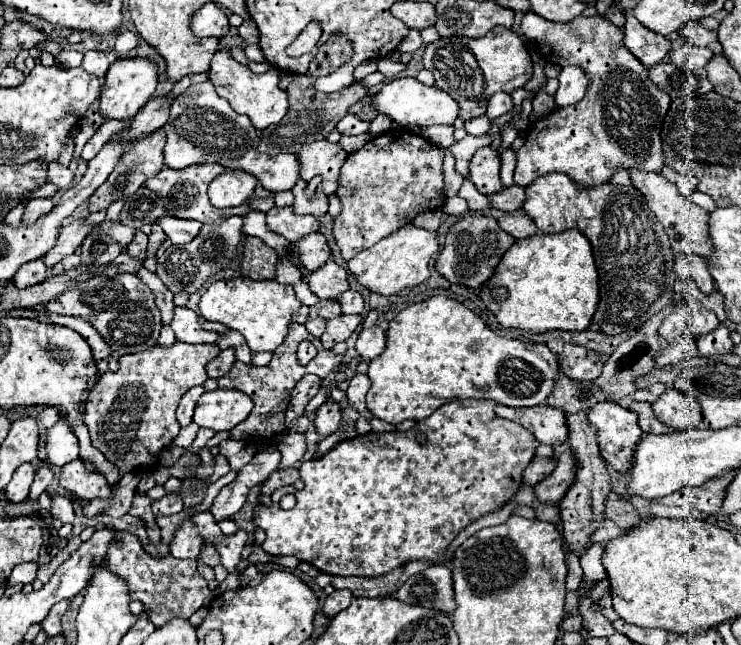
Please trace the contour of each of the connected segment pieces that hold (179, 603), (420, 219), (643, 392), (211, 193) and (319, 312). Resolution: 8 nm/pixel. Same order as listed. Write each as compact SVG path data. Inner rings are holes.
M124 531L114 533L108 545L106 563L110 565L112 573L128 581L130 597L142 601L146 609L150 609L150 621L156 627L162 627L164 623L176 617L188 619L196 609L200 609L202 605L208 605L212 599L208 581L196 569L196 559L180 561L180 559L174 559L172 555L164 559L154 559L142 549L134 533L124 533Z
M439 209L425 211L418 214L412 223L417 227L430 229L430 231L436 231L440 226L442 215L443 213Z
M654 383L654 385L650 385L650 387L638 389L638 391L632 395L632 399L634 399L634 401L648 401L648 403L652 403L652 401L656 401L664 391L666 391L666 385Z
M232 169L232 171L218 175L208 185L208 197L212 205L218 209L236 207L236 205L242 205L248 197L252 197L256 181L258 179L254 175L242 169Z
M320 299L314 307L310 307L310 317L324 317L334 319L342 313L342 307L336 299Z

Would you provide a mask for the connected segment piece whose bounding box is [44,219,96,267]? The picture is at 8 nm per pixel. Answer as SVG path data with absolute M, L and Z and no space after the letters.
M74 219L70 225L66 225L58 239L56 245L50 249L50 253L44 255L44 263L48 267L54 267L58 261L62 261L66 255L72 255L76 251L76 247L82 245L82 241L96 229L96 225L86 223L84 219Z

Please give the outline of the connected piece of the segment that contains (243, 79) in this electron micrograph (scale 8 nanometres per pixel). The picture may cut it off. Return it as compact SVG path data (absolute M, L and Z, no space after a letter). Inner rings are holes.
M218 47L214 57L212 57L210 83L214 85L216 93L222 99L226 99L236 113L248 115L256 129L266 129L268 125L278 123L286 115L286 111L288 111L288 97L286 97L286 91L278 89L278 81L280 81L278 69L270 69L268 73L256 75L246 65L238 63L232 57L228 47Z

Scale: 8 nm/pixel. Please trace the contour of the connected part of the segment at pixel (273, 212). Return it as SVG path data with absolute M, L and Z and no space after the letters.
M272 207L266 213L266 223L274 233L284 235L290 243L320 229L320 221L314 215L298 215L292 207Z

